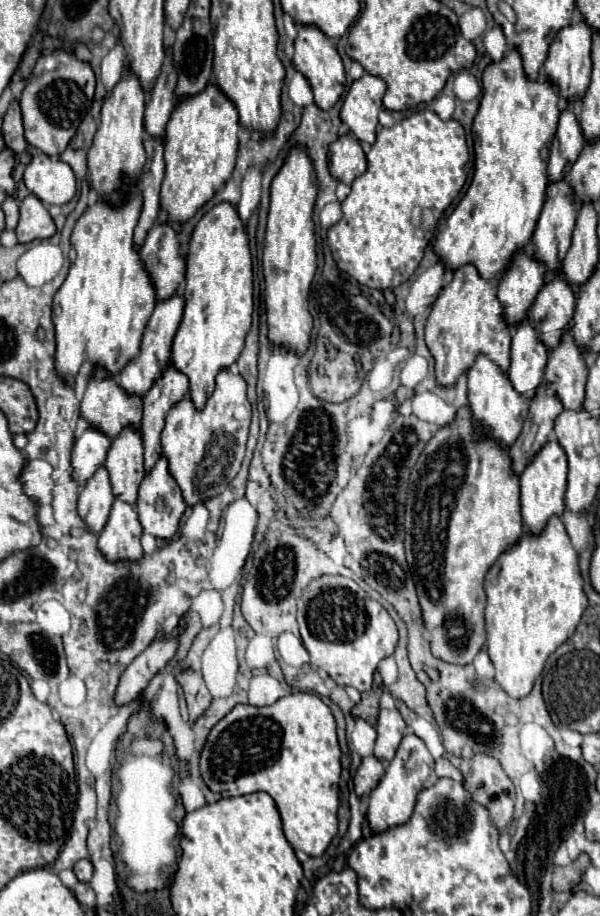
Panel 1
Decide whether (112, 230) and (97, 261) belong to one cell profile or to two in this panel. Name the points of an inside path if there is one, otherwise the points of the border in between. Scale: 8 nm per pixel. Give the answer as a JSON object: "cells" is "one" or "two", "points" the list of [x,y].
{"cells":"one","points":[[101,246]]}

